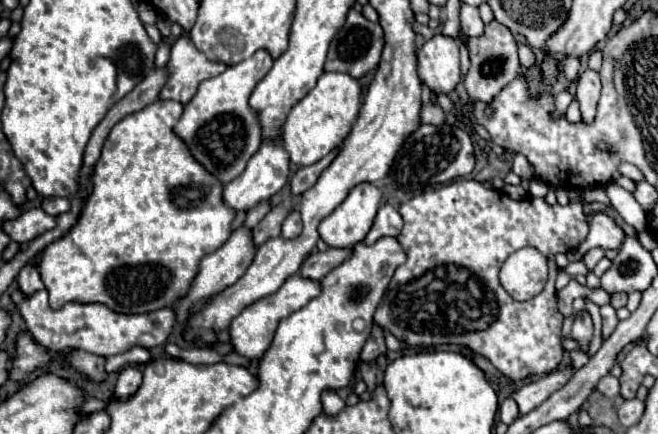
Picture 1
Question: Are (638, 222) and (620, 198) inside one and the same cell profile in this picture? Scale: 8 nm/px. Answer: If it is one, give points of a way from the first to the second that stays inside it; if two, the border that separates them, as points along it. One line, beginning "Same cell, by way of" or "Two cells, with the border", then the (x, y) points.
Same cell, by way of (629, 209)

